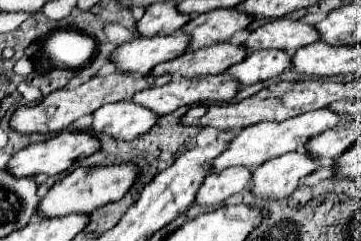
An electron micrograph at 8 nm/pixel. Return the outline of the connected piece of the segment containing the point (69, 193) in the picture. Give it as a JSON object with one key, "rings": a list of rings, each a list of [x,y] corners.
{"rings":[[[113,164],[99,168],[75,168],[63,180],[55,182],[45,198],[39,200],[37,216],[43,220],[47,216],[69,216],[69,214],[91,214],[93,210],[105,206],[107,202],[119,200],[135,182],[137,166],[135,164]]]}

